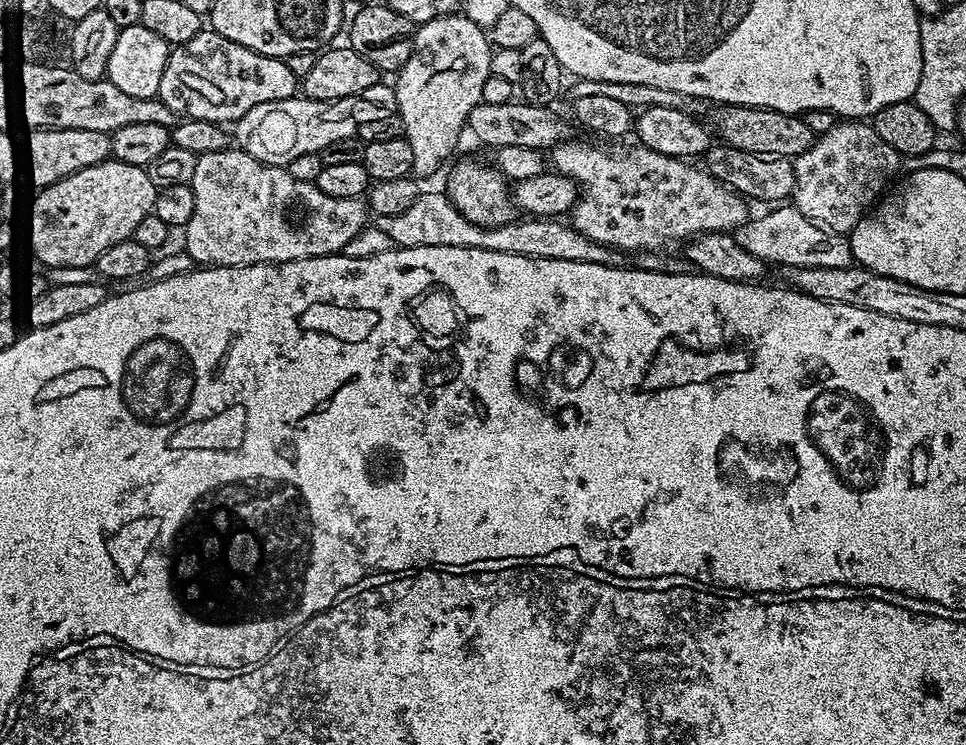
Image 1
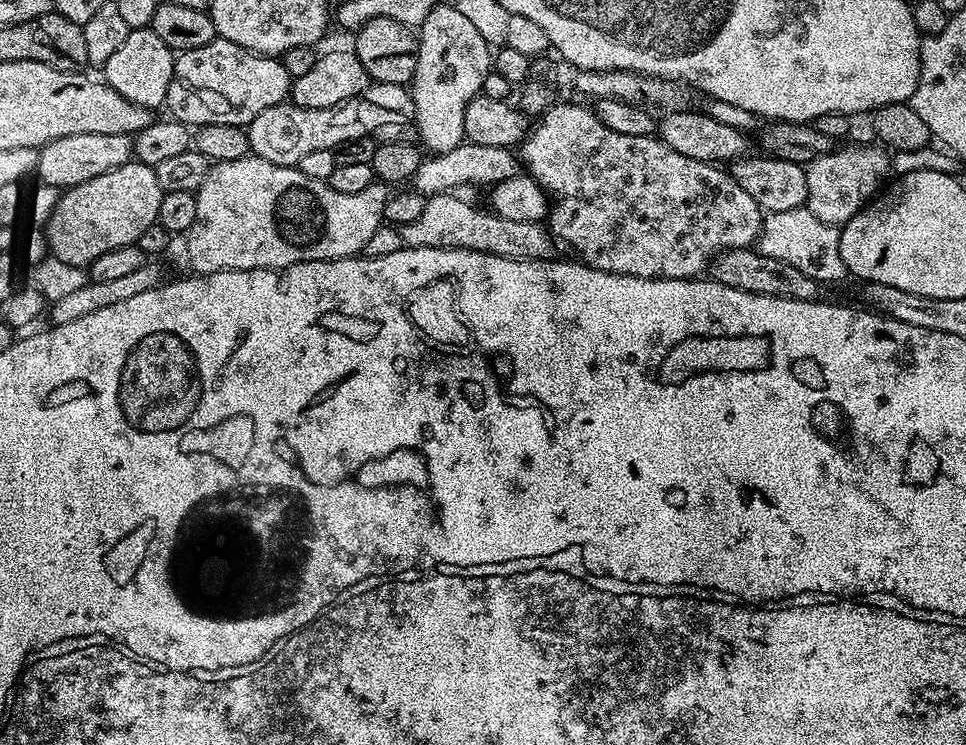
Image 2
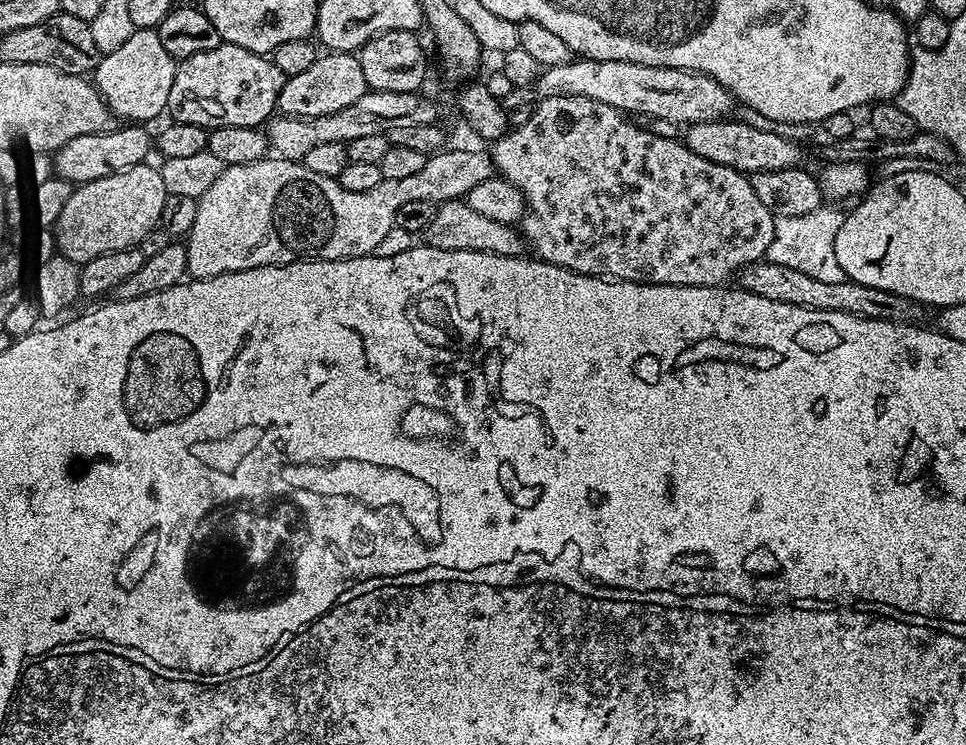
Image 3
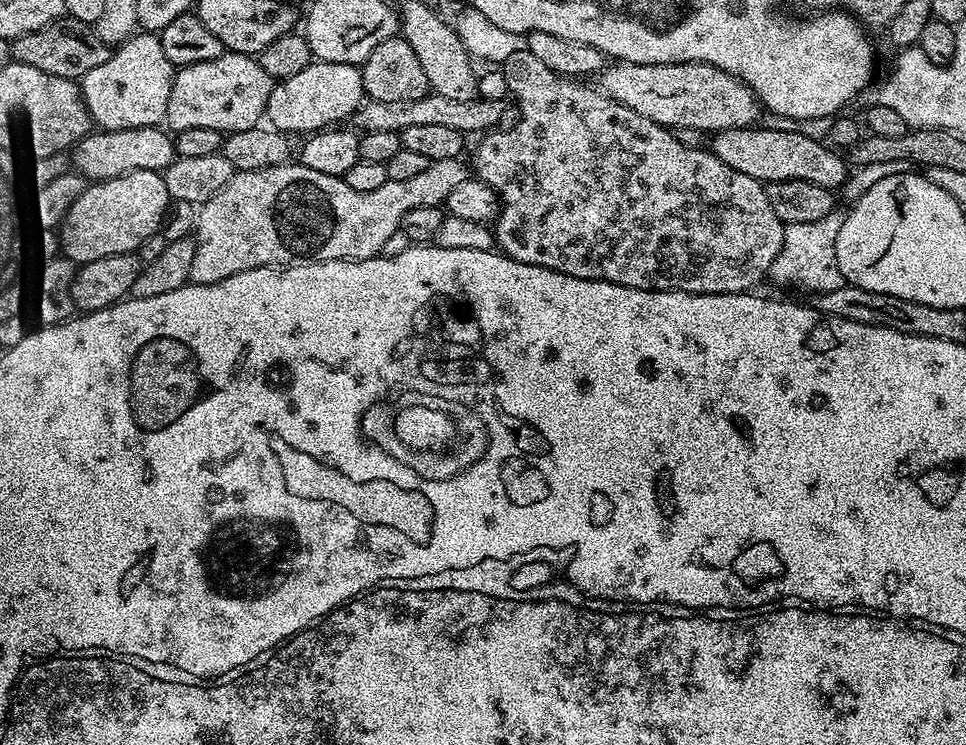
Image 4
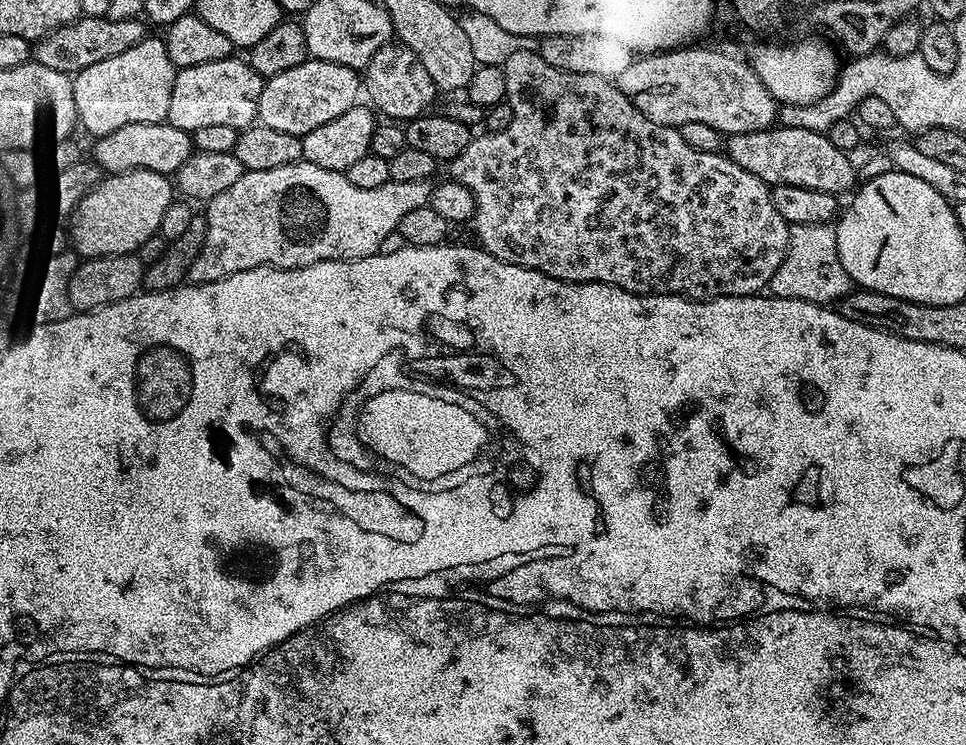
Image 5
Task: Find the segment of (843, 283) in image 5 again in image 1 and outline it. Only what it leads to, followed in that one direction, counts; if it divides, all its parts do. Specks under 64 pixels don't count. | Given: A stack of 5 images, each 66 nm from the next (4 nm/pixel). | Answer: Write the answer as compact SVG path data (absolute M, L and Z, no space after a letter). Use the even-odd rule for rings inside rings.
M776 206L765 212L768 212L765 216L760 216L757 220L755 218L749 219L735 229L734 232L736 241L746 250L750 250L750 254L754 254L754 258L764 261L765 265L780 264L779 266L787 268L853 267L852 248L841 233L829 232L827 228L823 228L822 225L814 223L810 218L806 218L795 206Z

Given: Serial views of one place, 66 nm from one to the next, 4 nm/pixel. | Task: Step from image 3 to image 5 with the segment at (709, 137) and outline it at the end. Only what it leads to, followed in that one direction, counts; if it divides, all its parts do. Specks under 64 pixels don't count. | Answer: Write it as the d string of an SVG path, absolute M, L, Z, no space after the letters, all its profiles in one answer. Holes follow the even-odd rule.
M773 126L758 133L729 135L726 155L742 166L742 170L750 170L754 178L769 186L804 186L839 197L840 192L851 193L858 184L858 168L856 164L852 165L853 157L838 150L838 146L834 146L825 133L814 130Z

